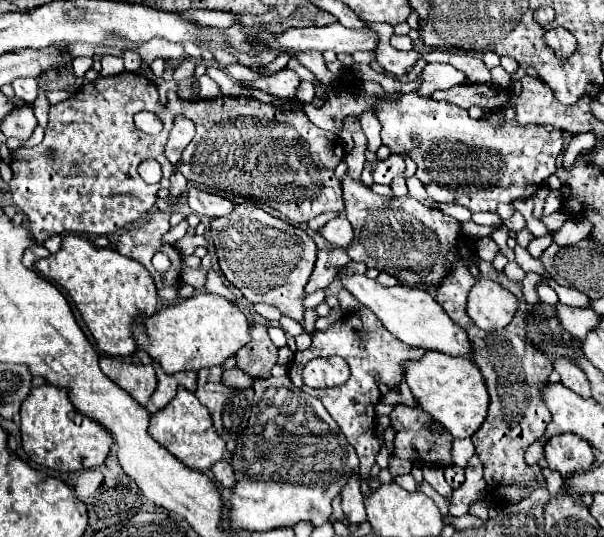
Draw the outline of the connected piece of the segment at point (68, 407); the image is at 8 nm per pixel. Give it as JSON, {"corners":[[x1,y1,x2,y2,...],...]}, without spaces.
{"corners":[[40,385,34,387,24,399,20,409,20,435,22,435,22,447,28,453,28,457,54,471,82,471,100,465,112,445,112,435,106,431,96,419,90,419,88,415,80,413,72,401,70,393,64,387,56,385]]}

